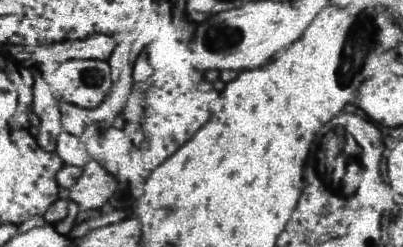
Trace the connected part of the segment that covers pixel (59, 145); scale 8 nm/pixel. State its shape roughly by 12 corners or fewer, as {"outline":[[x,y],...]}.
{"outline":[[56,138],[56,154],[64,164],[82,168],[90,160],[80,138]]}

